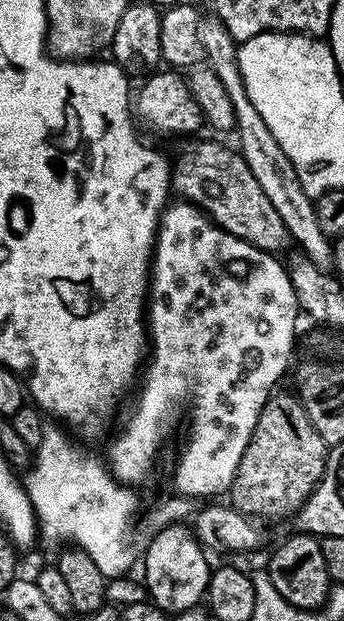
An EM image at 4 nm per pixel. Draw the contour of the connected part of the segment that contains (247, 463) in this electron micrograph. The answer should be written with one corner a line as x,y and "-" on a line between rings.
274,393
263,405
251,441
227,495
234,511
258,520
296,516
325,472
327,446
311,425
296,394

